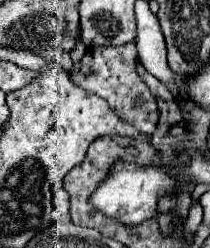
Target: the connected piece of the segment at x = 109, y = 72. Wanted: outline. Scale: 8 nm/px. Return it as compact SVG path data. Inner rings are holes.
M125 44L125 46L95 46L95 48L87 48L85 56L81 58L81 62L73 64L71 70L71 80L89 92L95 92L97 96L101 96L111 108L113 112L127 124L135 126L139 132L143 134L153 134L157 128L157 120L159 120L159 110L157 110L157 100L151 94L149 86L139 78L137 74L137 64L139 64L139 56L137 56L137 48L135 44ZM79 64L89 64L93 74L85 76L79 72Z

